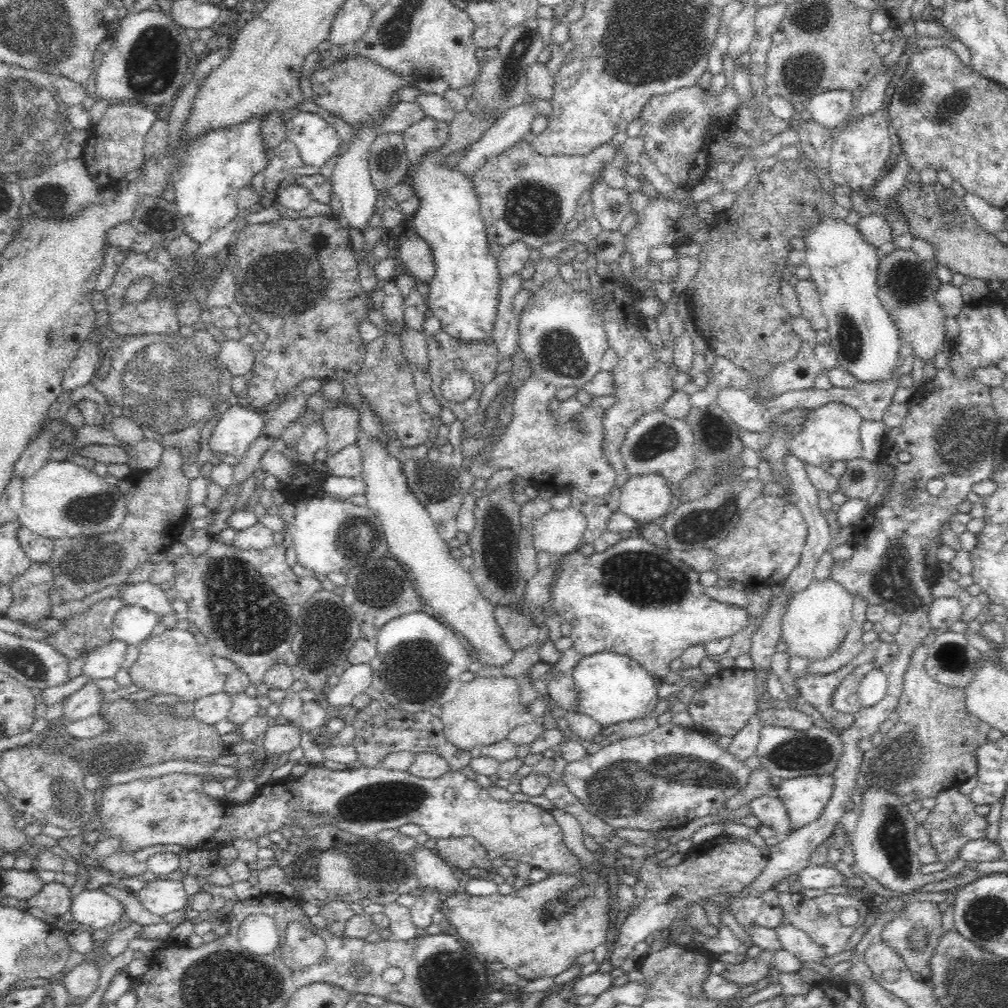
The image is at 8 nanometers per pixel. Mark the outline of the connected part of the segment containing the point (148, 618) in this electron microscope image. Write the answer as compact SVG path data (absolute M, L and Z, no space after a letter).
M126 606L114 618L112 636L128 645L139 645L150 637L159 622L161 619L156 614L140 606Z

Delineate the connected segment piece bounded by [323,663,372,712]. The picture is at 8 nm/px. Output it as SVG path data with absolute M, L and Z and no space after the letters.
M368 663L350 666L339 675L340 682L323 699L323 703L331 712L334 712L338 706L348 706L351 700L366 693L372 686L372 670Z

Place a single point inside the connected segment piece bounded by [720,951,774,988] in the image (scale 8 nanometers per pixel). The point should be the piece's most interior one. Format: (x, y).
(753, 970)

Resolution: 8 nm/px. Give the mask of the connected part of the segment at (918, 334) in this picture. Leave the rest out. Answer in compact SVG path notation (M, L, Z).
M894 249L879 260L877 272L877 297L898 330L901 346L907 345L912 357L925 364L932 364L940 352L947 350L945 320L936 292L942 284L936 276L939 263L934 259L922 260L912 249Z

